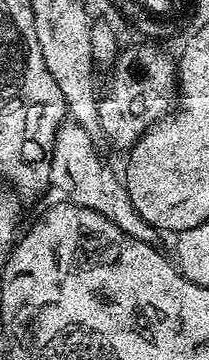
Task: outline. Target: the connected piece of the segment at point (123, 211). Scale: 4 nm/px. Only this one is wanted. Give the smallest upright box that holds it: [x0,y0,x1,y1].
[50,122,158,244]

